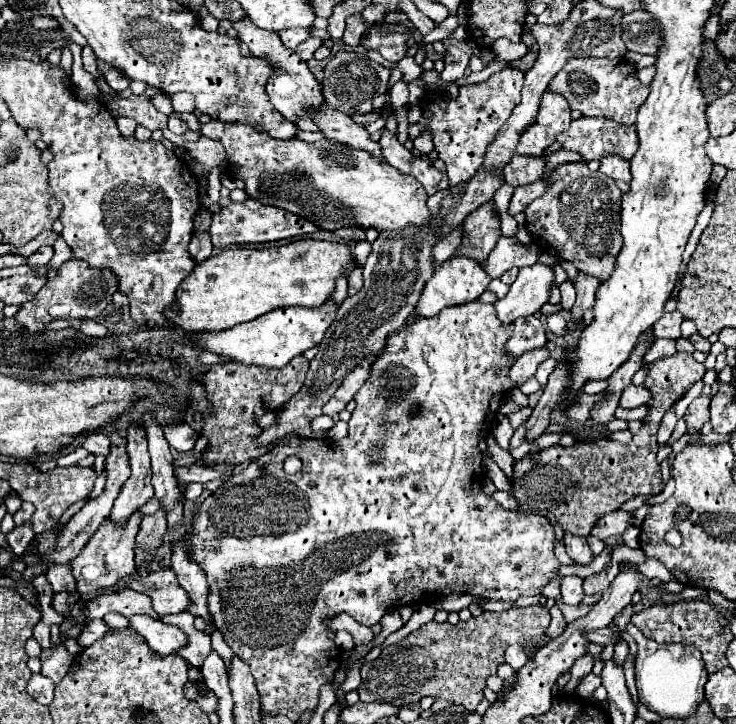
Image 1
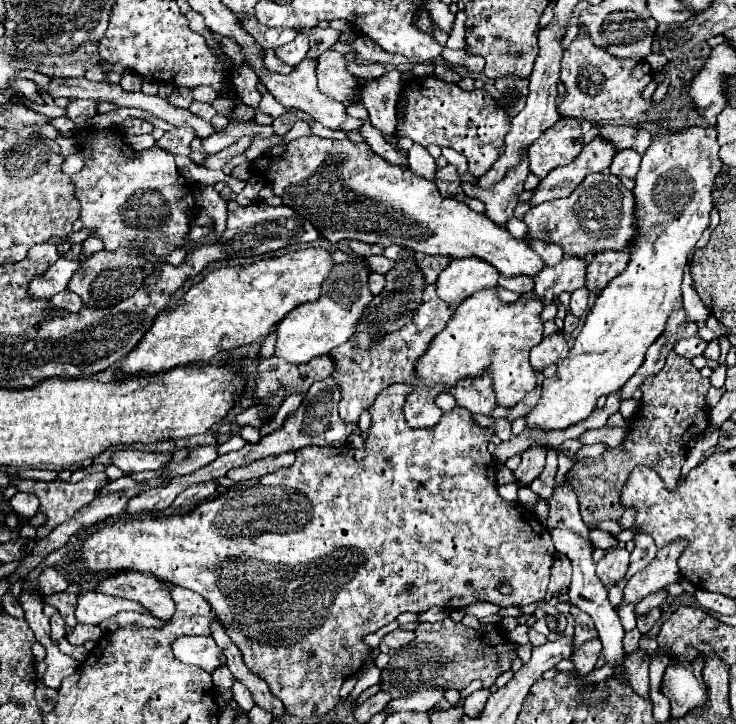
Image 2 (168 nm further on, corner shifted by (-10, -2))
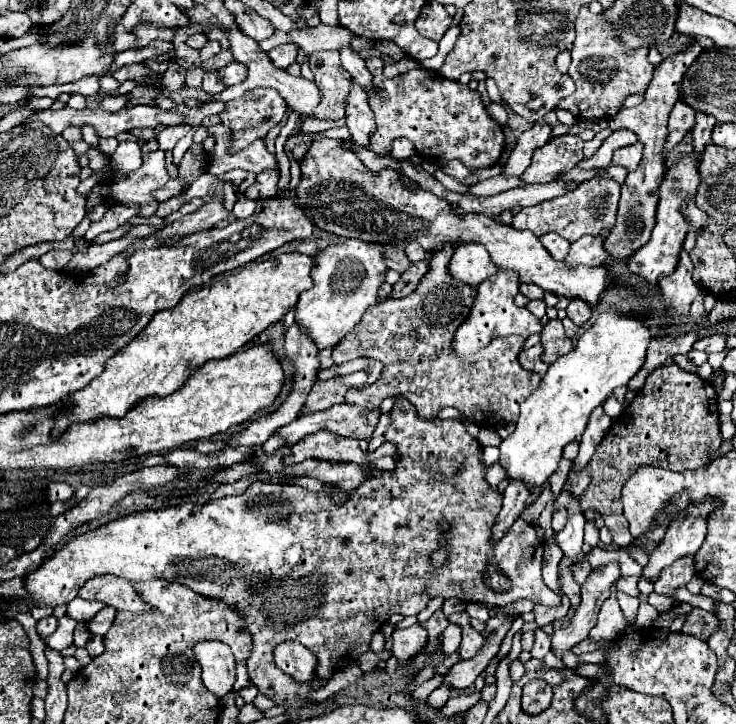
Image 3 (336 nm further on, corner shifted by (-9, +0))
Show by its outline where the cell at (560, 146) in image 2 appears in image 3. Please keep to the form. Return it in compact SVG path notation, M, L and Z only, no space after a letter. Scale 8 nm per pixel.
M562 134L562 136L552 136L546 146L534 150L532 164L524 170L520 176L528 184L542 184L542 182L552 182L560 174L572 170L582 158L582 148L584 140L574 134Z

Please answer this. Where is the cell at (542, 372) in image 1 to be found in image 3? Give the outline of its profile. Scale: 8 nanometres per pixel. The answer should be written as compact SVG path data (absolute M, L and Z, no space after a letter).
M536 344L536 346L532 346L530 350L520 352L518 360L520 360L520 364L522 364L526 370L532 370L532 372L536 372L538 376L544 376L546 370L548 370L548 364L540 360L540 354L542 354L542 346Z

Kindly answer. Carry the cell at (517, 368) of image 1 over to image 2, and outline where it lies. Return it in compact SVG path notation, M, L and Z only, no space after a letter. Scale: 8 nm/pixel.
M555 332L551 336L545 336L535 348L531 348L531 366L535 370L541 370L547 364L555 364L563 360L567 352L569 352L569 346L563 332Z

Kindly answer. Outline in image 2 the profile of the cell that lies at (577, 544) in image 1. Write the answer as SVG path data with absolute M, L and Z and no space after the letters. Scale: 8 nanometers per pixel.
M569 482L557 486L547 504L549 504L549 518L545 522L547 528L567 528L579 532L585 538L589 536L589 528L581 520L577 496Z

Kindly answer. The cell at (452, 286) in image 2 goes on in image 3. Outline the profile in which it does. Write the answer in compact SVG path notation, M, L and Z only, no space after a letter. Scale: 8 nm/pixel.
M460 244L456 246L454 256L448 264L448 272L452 278L468 286L478 286L488 276L496 274L498 268L490 260L488 250L482 248L482 244Z

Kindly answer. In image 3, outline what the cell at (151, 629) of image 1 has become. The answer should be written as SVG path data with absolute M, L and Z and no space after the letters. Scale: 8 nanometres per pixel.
M198 642L194 644L196 662L202 666L202 682L216 696L222 698L232 690L236 680L236 660L230 648L222 642Z

